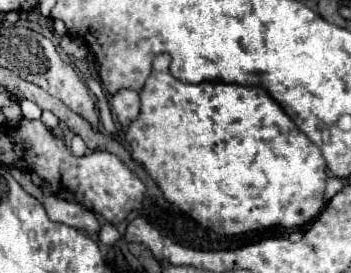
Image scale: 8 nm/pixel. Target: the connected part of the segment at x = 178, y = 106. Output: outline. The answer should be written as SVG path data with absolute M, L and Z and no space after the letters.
M157 55L153 61L153 71L149 75L149 79L145 81L145 87L141 89L141 113L139 119L135 119L135 123L131 123L131 127L127 129L125 141L129 145L129 153L133 155L135 161L139 161L147 175L157 183L157 187L161 189L163 197L167 203L175 205L177 209L181 209L183 213L187 213L189 217L193 217L195 221L199 221L203 227L219 233L219 235L243 235L249 231L259 231L259 229L267 229L267 227L301 227L305 223L309 223L311 219L315 219L319 215L319 211L325 205L323 199L323 191L325 191L325 181L327 181L327 167L325 167L325 159L321 155L321 151L295 127L295 123L285 115L285 111L261 89L261 87L243 87L243 85L227 85L227 83L199 83L199 85L183 85L179 83L171 73L169 73L169 55Z

